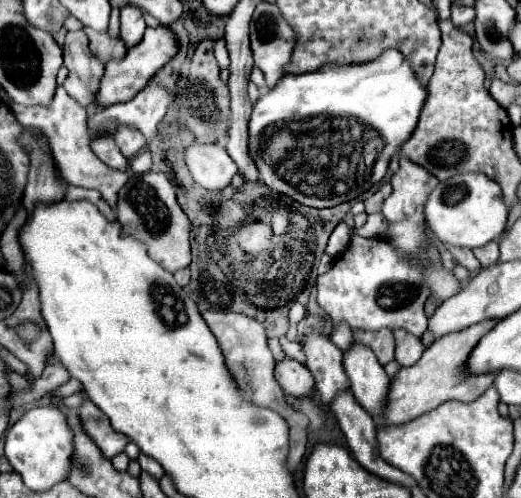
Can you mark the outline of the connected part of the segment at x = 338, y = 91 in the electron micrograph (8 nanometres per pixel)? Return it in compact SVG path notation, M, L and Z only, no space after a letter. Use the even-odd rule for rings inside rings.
M385 51L379 59L373 59L373 63L355 63L355 65L327 65L323 69L317 69L315 73L303 73L303 75L285 75L273 91L267 91L265 95L259 97L259 101L253 105L253 113L251 113L251 121L249 121L249 153L261 173L261 181L275 189L277 193L283 193L283 195L289 195L291 199L303 203L303 205L309 205L309 207L317 207L317 209L323 209L323 207L335 207L335 205L341 205L345 201L351 201L351 199L357 199L359 195L363 195L365 191L369 191L373 185L381 183L381 179L385 177L387 173L387 165L391 161L391 155L405 143L405 139L409 139L409 135L413 133L413 127L417 127L417 119L419 119L419 113L421 113L421 107L425 105L425 99L427 99L427 87L421 85L421 81L417 79L415 71L411 69L411 63L399 53L399 51ZM319 159L325 159L325 167L313 167L311 163L319 161Z

